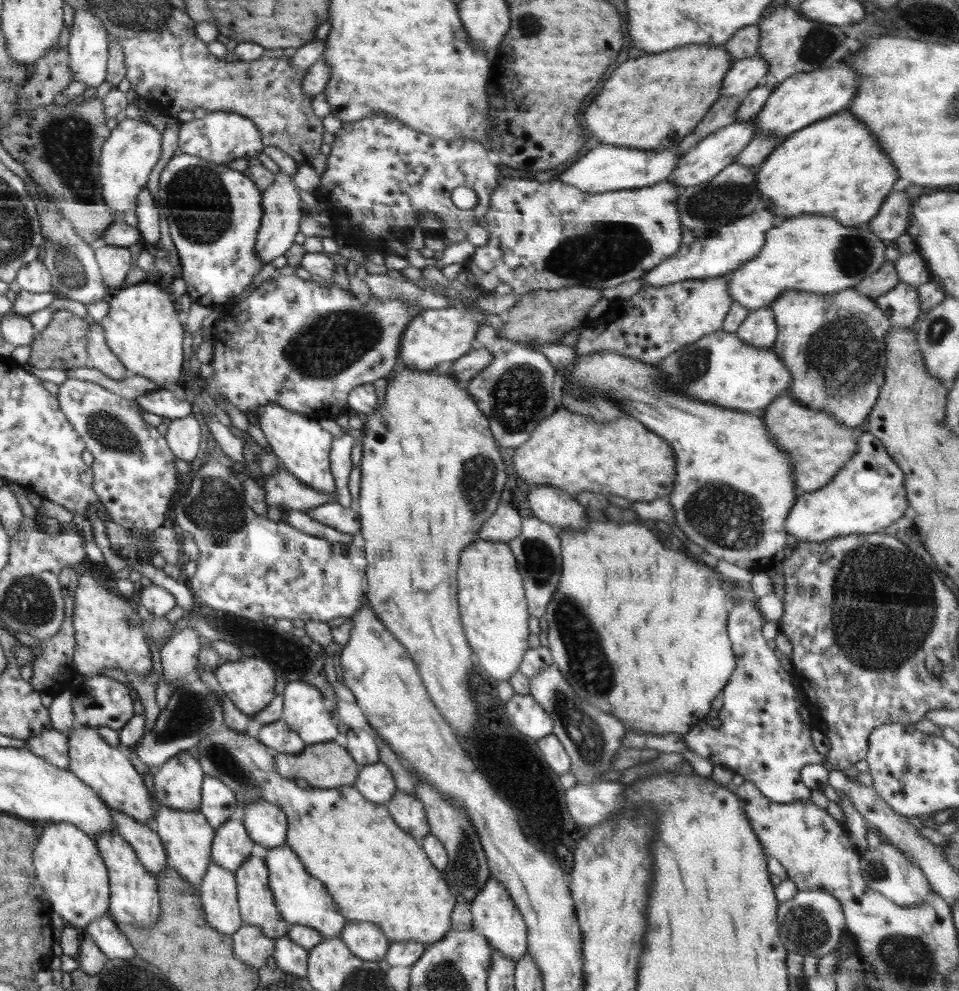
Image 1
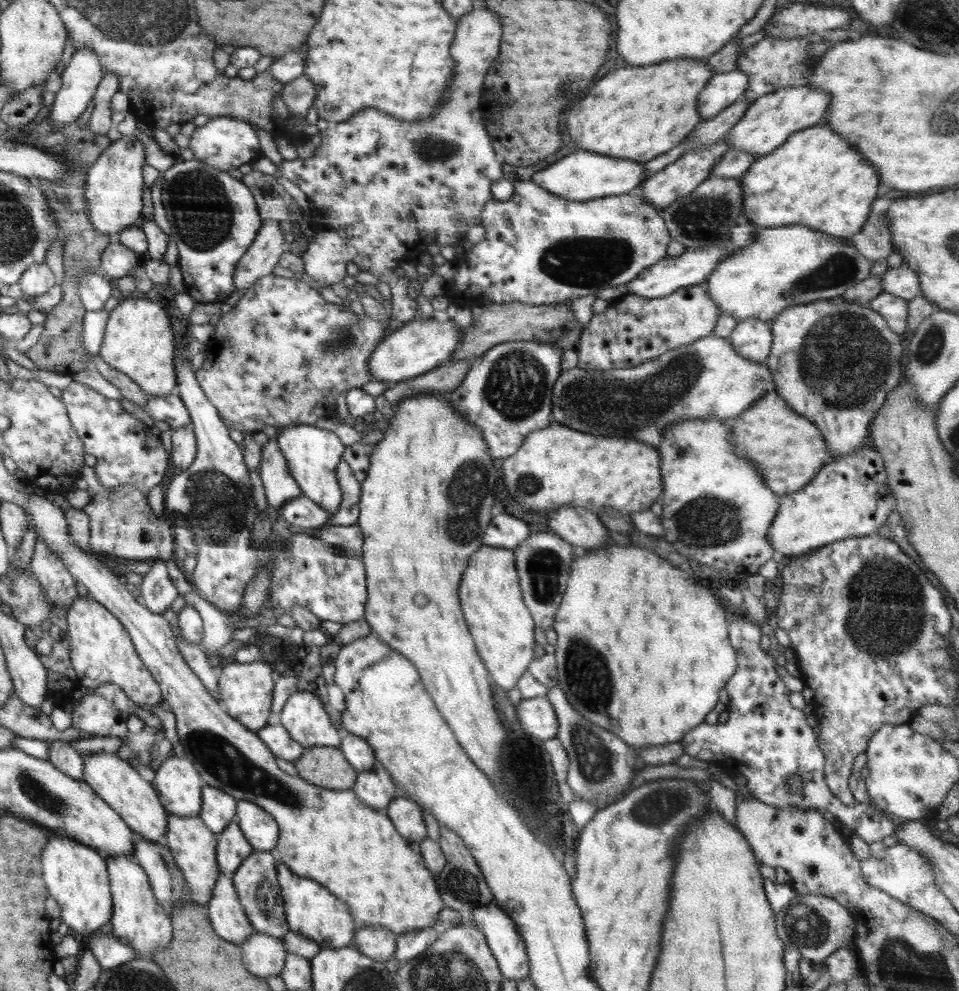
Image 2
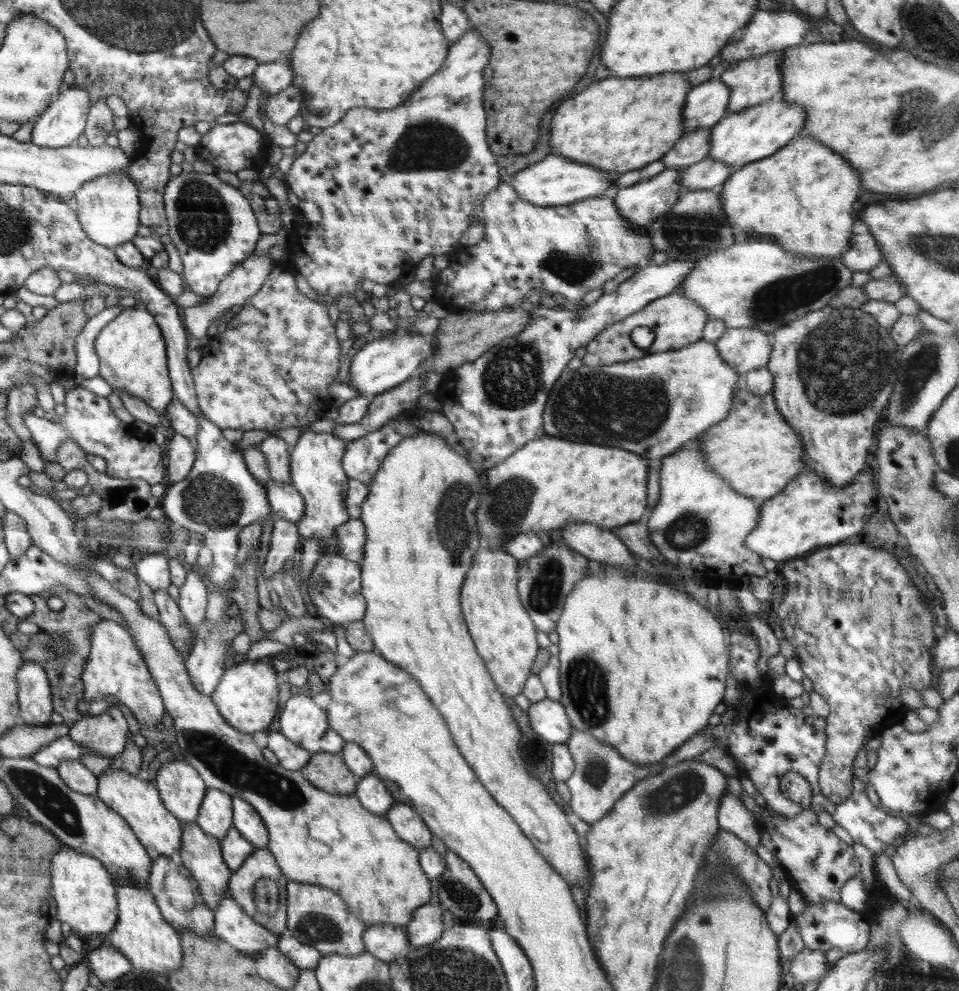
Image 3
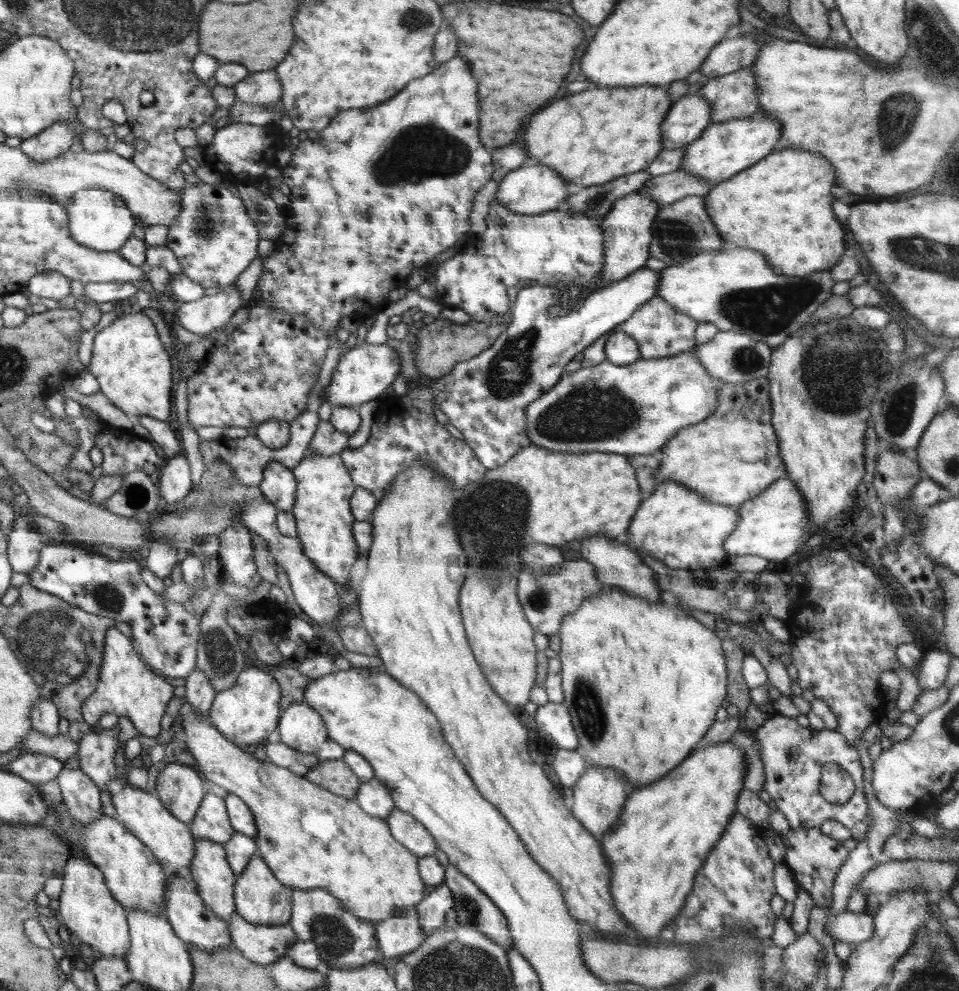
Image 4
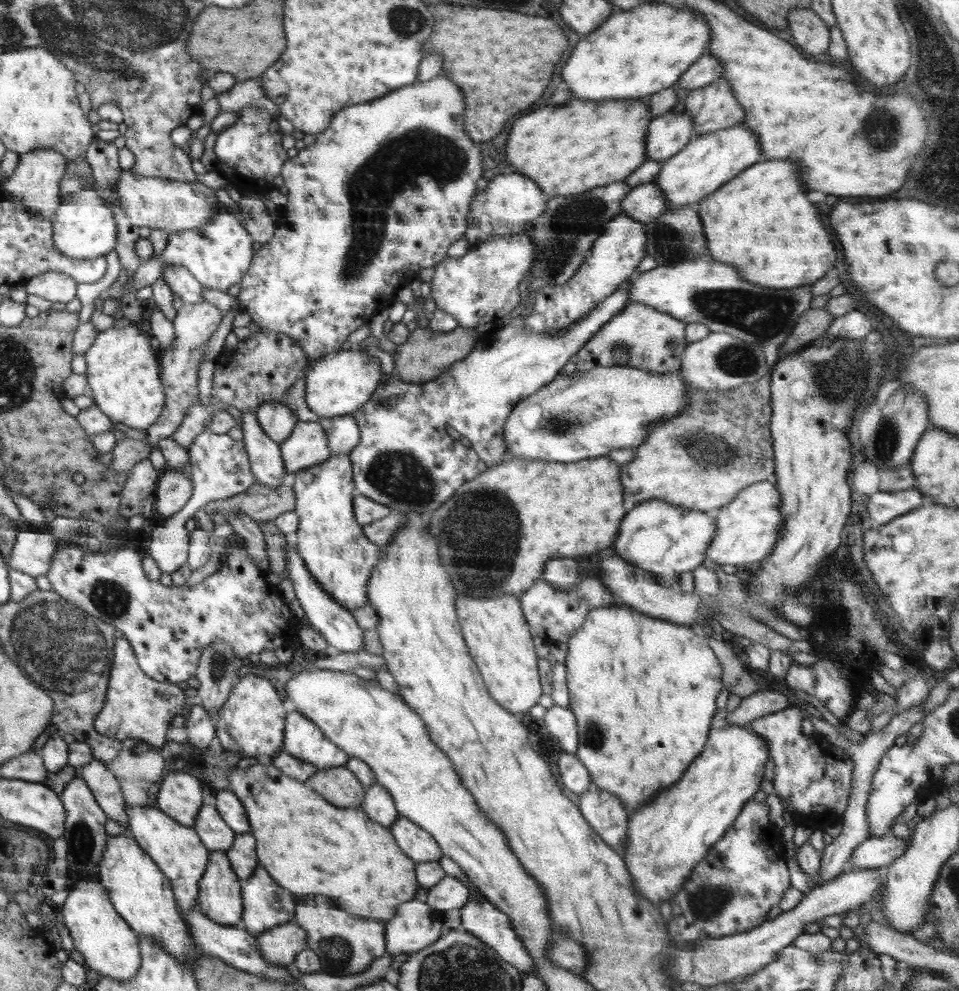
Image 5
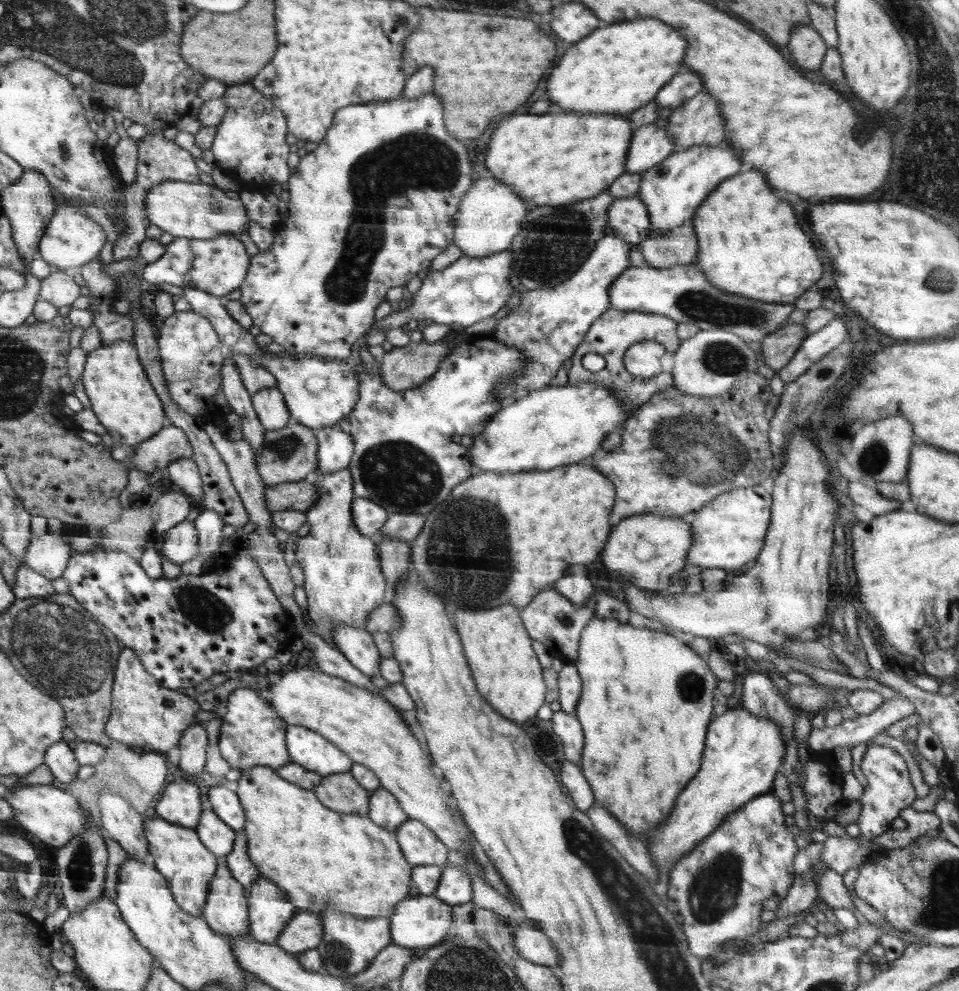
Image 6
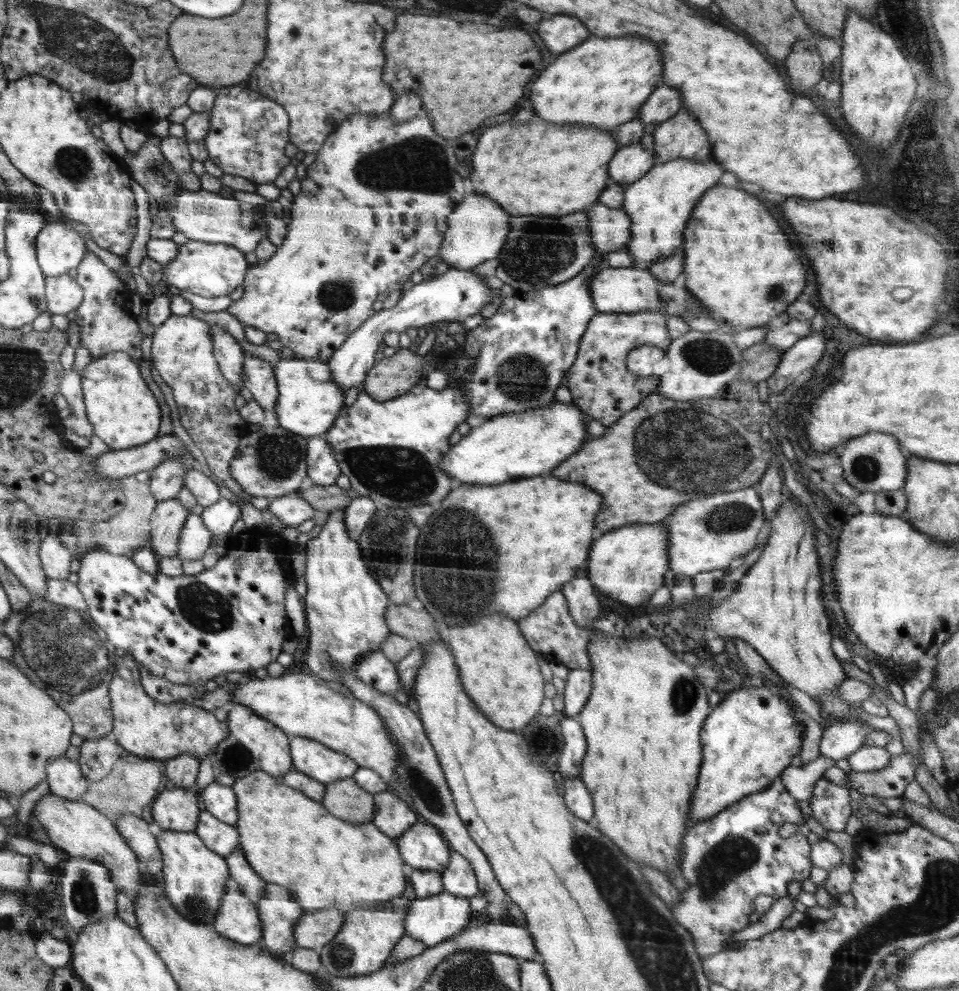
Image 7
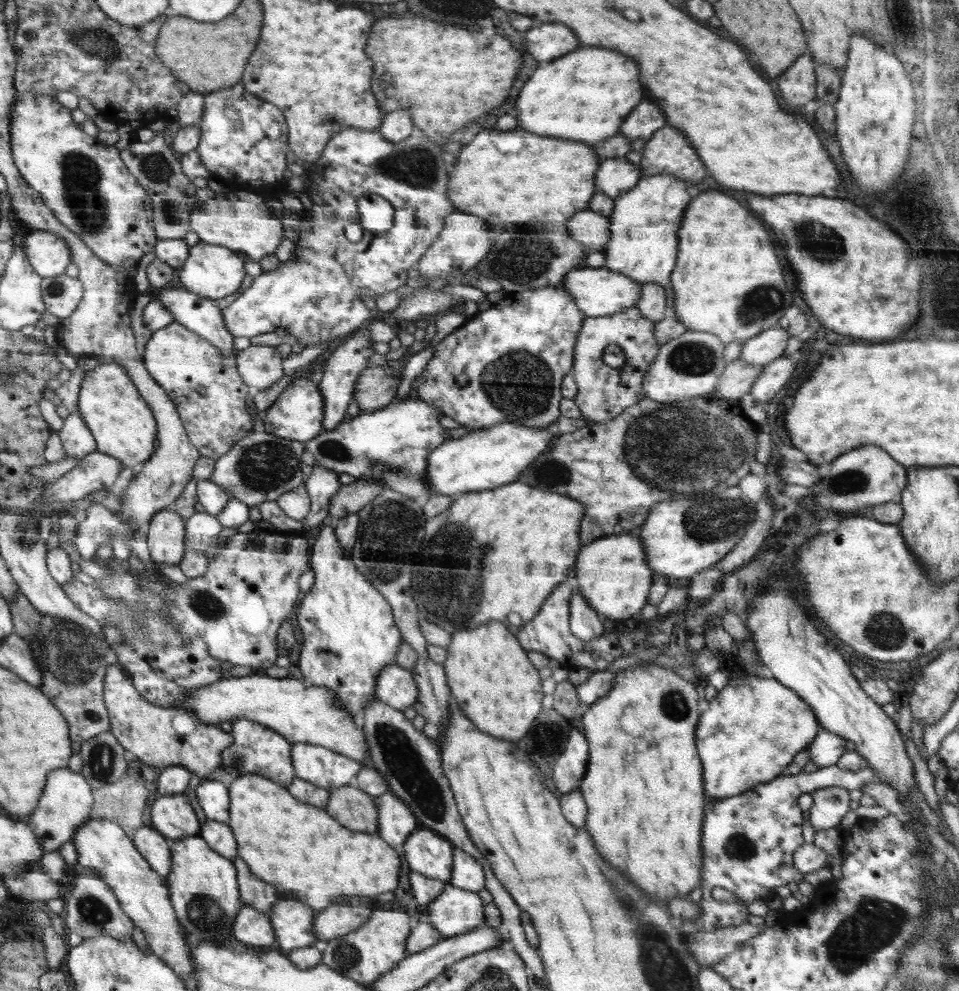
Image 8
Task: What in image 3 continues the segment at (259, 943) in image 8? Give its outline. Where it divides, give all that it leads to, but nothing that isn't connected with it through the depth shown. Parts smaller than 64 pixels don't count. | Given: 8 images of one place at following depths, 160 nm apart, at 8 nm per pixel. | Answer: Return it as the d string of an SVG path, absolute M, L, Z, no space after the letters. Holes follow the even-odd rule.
M195 821L186 824L187 826L183 830L183 846L178 852L182 858L183 869L198 881L199 890L206 906L210 910L216 911L228 893L232 870L227 867L227 863L223 859L222 841L210 833L205 833Z

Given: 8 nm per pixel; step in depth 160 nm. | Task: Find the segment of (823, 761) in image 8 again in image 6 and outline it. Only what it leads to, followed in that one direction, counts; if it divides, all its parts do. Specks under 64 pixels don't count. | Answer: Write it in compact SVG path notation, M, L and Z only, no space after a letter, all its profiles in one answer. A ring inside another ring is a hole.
M894 698L886 700L882 706L876 708L874 712L866 715L859 715L858 718L844 719L841 724L834 727L826 727L825 725L818 725L815 729L811 729L809 734L809 743L814 752L821 752L823 749L834 750L835 748L846 748L851 746L851 749L858 744L870 742L874 736L880 734L887 729L891 724L898 722L905 717L908 717L915 712L915 707L906 698Z

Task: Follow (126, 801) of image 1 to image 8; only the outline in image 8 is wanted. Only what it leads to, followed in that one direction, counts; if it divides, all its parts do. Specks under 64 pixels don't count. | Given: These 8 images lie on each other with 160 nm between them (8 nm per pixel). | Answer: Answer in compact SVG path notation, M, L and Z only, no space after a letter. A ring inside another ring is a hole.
M188 836L182 840L171 841L171 856L173 858L171 874L166 878L170 889L171 903L174 905L179 924L187 934L193 934L200 940L215 944L234 943L233 927L236 916L239 915L240 897L239 884L236 884L236 867L233 860L212 849L203 837Z

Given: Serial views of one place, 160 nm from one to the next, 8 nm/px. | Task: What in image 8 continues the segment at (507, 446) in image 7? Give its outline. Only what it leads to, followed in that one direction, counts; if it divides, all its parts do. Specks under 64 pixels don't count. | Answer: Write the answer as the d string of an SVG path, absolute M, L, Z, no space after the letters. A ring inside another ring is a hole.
M501 422L488 428L470 430L464 437L447 440L430 451L425 481L432 495L446 496L493 489L514 482L532 461L550 450L560 435L554 425L528 428L516 422Z

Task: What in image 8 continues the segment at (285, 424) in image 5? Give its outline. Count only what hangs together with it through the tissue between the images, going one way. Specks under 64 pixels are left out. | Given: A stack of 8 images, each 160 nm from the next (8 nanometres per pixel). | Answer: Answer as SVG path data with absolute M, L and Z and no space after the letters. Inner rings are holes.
M250 345L236 354L239 375L254 391L266 390L284 376L282 356L275 346Z

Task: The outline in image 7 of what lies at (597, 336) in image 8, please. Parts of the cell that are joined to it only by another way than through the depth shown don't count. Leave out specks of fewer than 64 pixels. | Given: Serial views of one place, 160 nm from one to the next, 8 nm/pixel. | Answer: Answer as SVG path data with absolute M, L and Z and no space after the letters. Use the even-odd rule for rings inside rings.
M636 311L633 313L596 313L588 323L586 332L580 339L579 349L574 364L567 370L567 387L574 404L590 419L604 426L615 423L623 414L635 409L645 396L656 392L660 378L656 376L641 377L632 375L626 366L628 353L643 344L653 344L667 350L671 343L668 334L666 314L660 311Z

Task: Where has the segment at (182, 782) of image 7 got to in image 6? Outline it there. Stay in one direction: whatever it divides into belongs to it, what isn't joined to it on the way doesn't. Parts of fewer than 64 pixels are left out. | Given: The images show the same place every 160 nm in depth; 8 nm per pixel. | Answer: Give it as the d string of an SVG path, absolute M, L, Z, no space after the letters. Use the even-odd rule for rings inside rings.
M193 724L183 733L178 750L180 760L178 766L186 777L200 777L206 762L206 747L208 746L207 730L202 724Z

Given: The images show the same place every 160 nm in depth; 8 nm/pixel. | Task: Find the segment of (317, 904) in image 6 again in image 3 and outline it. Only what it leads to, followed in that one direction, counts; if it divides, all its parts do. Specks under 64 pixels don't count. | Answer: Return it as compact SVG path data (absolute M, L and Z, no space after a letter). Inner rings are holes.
M93 568L77 569L87 574L87 583L98 598L119 610L124 620L128 622L130 627L128 632L134 638L151 676L162 693L167 714L172 717L173 729L176 731L175 743L182 759L198 770L199 776L207 782L208 788L227 792L233 798L243 797L259 811L269 829L270 840L266 848L276 856L279 867L283 869L283 875L287 876L289 881L320 884L324 888L332 888L334 892L340 892L344 900L348 900L348 908L352 908L352 914L360 916L360 920L364 920L364 925L368 927L380 925L380 922L406 926L414 918L413 912L420 905L435 898L435 883L429 880L420 866L419 849L401 840L386 815L372 814L363 807L354 794L324 792L323 789L312 785L300 771L290 771L266 761L252 735L240 732L234 725L228 724L212 698L199 691L187 668L186 656L175 649L166 628L151 617L144 616L138 608L138 601L134 602L131 597L124 596Z

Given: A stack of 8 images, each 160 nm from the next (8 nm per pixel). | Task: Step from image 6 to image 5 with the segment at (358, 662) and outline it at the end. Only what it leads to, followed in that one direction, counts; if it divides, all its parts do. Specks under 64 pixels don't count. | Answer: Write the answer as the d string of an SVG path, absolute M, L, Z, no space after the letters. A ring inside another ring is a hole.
M292 546L286 547L286 568L289 571L289 578L294 582L296 598L299 600L302 610L305 612L304 621L311 625L320 635L324 637L330 649L342 652L359 652L362 651L362 632L363 628L358 626L353 614L338 604L327 592L315 581L315 578L306 568L302 557L294 551Z

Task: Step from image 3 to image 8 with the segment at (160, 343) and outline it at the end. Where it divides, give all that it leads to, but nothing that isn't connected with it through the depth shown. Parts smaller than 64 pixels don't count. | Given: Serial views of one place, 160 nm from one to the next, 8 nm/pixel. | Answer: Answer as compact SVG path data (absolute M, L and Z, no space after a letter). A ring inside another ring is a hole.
M107 362L99 364L94 370L85 373L80 385L77 409L82 420L94 436L98 451L110 456L118 457L122 460L126 468L134 468L137 464L145 463L153 455L154 440L156 440L156 419L153 409L143 399L138 387L130 379L124 364L117 362Z

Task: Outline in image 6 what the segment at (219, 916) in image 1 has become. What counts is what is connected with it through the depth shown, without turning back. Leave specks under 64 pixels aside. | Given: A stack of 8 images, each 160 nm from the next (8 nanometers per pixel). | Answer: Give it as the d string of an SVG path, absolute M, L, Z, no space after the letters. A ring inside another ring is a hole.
M299 910L295 919L280 933L276 945L296 956L301 952L316 949L322 940L323 921L320 920L320 916L310 911Z

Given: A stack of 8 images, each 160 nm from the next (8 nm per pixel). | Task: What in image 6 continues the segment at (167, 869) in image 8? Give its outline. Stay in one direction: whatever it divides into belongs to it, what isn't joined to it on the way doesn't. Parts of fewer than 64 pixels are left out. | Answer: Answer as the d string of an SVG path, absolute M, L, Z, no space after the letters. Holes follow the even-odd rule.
M102 791L98 804L103 827L112 840L116 840L129 858L149 861L150 846L146 837L146 816L134 810L117 792Z

